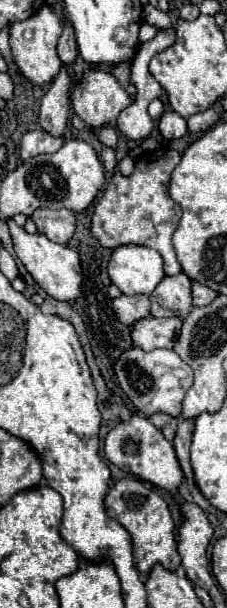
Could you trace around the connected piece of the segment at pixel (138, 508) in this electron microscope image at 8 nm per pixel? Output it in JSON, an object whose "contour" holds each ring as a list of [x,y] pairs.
{"contour":[[[121,479],[113,485],[113,489],[105,497],[105,513],[119,521],[133,539],[133,555],[135,555],[135,565],[139,573],[149,575],[155,563],[161,563],[165,569],[175,571],[181,563],[181,557],[175,549],[175,533],[173,533],[173,519],[168,504],[157,495],[153,489],[147,489],[141,481],[137,479]]]}

